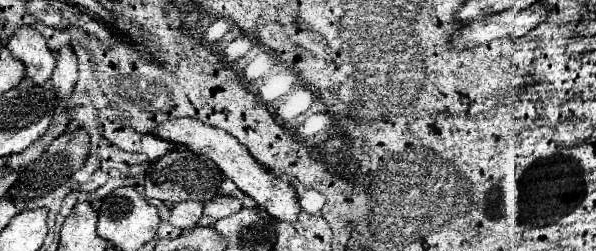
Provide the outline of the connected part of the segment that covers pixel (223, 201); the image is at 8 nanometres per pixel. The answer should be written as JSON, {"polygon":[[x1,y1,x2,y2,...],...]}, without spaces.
{"polygon":[[217,196,215,200,205,204,203,216,197,222,197,226,213,226,217,220,221,220,221,218,233,214,233,212,239,212,241,208,243,208,243,200,241,198,235,198,235,196]]}

